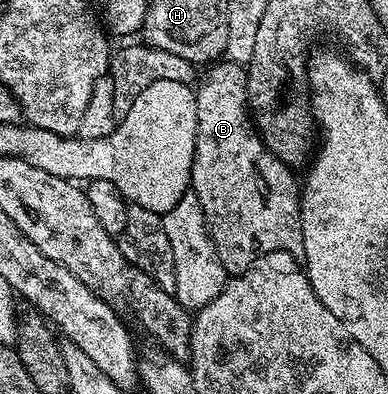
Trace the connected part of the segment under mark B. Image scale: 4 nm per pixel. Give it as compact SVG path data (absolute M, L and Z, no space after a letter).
M217 62L208 69L201 88L196 89L197 93L197 137L195 138L195 154L193 155L193 178L191 190L199 198L199 206L205 215L205 221L209 227L209 237L215 242L219 260L223 262L226 273L230 277L239 276L248 270L255 263L259 256L265 256L268 252L287 252L294 258L304 257L303 234L301 233L301 201L299 199L299 180L292 176L290 169L260 138L260 135L251 119L249 110L249 95L245 89L246 69L240 64L232 62Z

